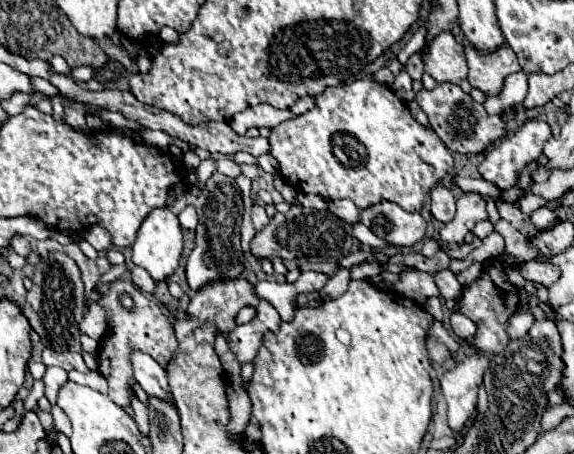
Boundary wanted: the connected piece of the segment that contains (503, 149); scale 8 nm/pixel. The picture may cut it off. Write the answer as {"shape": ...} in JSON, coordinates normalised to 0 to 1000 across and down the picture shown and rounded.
{"shape":[[[916,264],[895,304],[882,304],[847,344],[847,352],[833,366],[836,383],[871,419],[892,414],[902,379],[937,348],[951,304],[958,304],[958,278],[951,269]]]}

